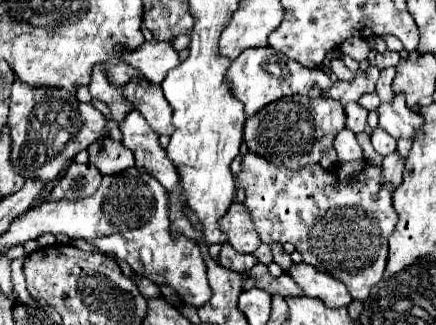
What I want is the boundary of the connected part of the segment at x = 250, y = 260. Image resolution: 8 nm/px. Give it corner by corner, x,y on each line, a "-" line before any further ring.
223,244
223,250
217,258
217,262
229,270
235,270
235,272
249,272
255,264
257,264
257,258
253,254
239,254
231,248
231,244

